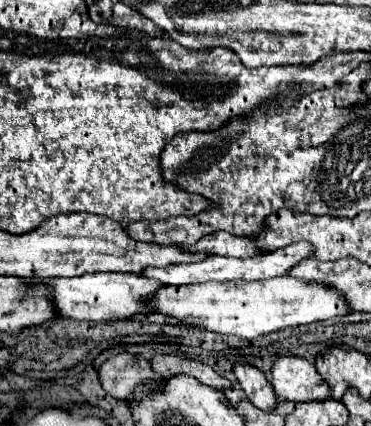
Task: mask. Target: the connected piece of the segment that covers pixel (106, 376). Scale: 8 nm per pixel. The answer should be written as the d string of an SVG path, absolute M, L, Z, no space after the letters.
M118 352L116 356L110 356L98 368L98 380L102 388L106 390L106 394L110 394L116 400L132 398L134 388L148 378L162 382L160 374L156 374L148 366L140 366L136 356L128 352Z

